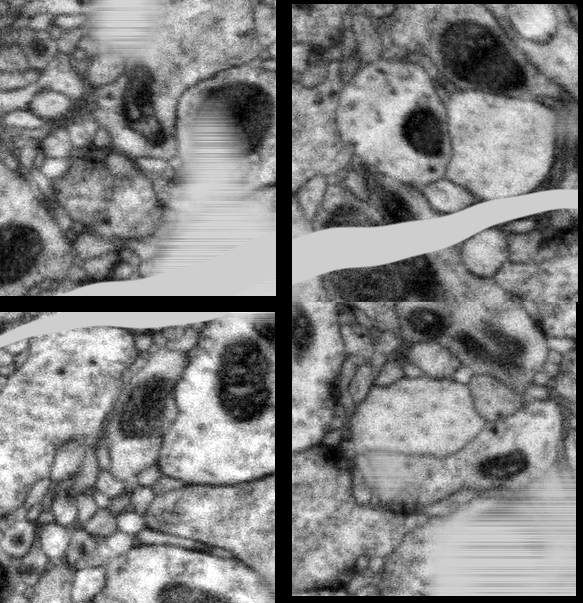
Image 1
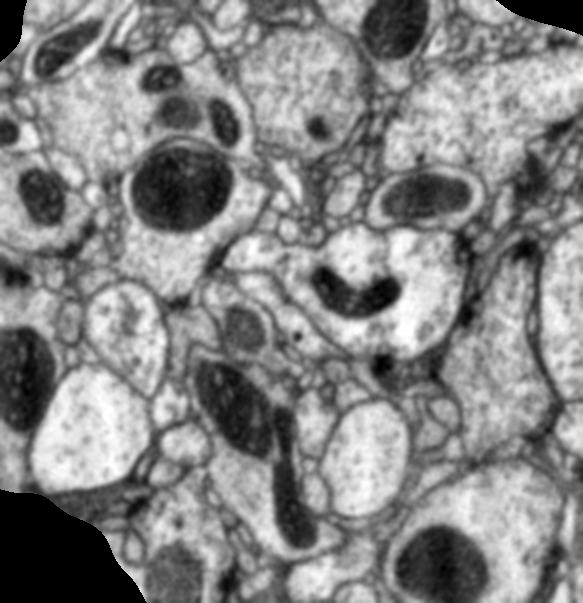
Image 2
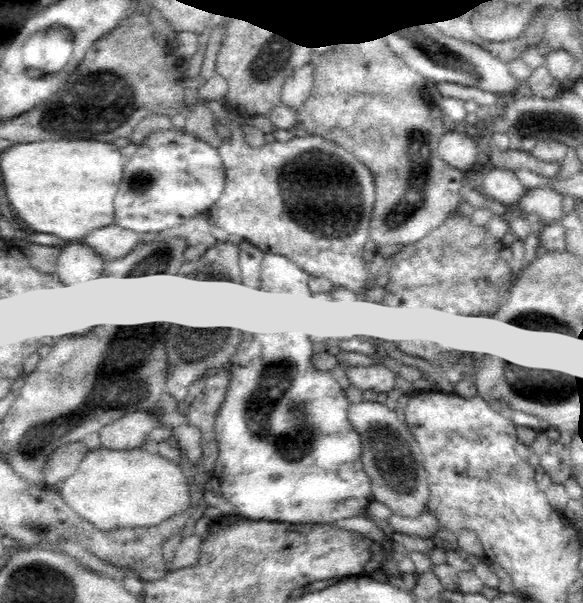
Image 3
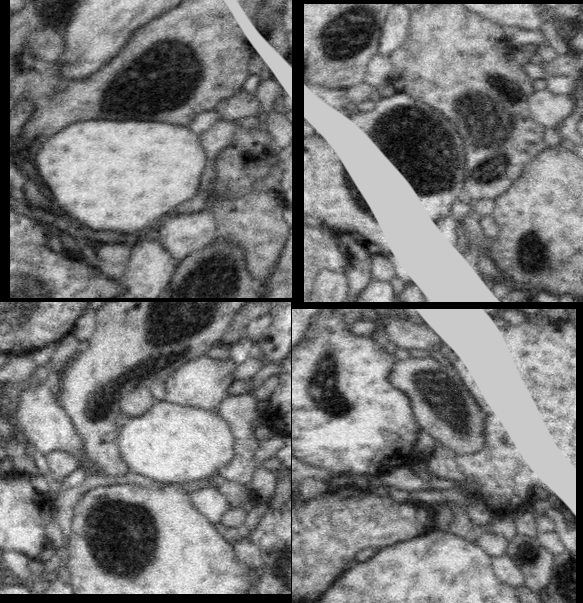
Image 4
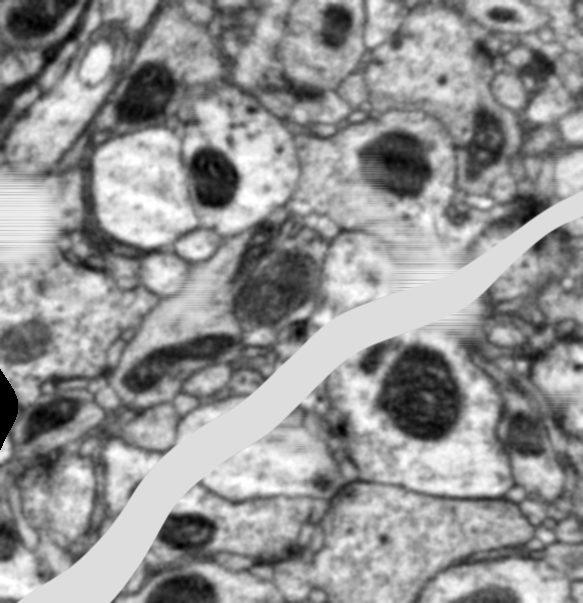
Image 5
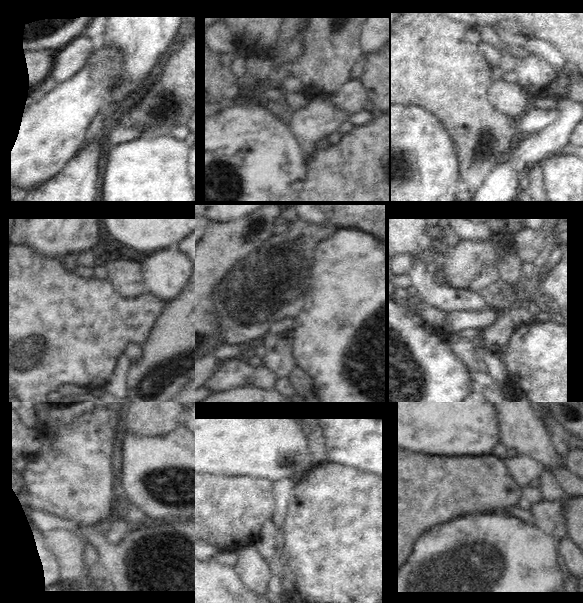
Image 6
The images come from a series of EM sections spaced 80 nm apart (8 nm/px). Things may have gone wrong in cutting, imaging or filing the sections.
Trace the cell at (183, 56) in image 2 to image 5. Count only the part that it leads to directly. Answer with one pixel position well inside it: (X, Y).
(508, 89)

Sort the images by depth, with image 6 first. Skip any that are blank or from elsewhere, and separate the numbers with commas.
6, 5, 1, 3, 2, 4

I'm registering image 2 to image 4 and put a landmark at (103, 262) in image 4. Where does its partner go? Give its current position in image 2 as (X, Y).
(165, 483)

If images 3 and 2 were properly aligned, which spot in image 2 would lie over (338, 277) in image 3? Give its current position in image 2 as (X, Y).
(267, 197)

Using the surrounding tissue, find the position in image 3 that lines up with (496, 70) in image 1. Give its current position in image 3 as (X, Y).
(75, 116)

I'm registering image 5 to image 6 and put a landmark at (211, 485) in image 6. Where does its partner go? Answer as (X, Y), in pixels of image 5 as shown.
(245, 502)

